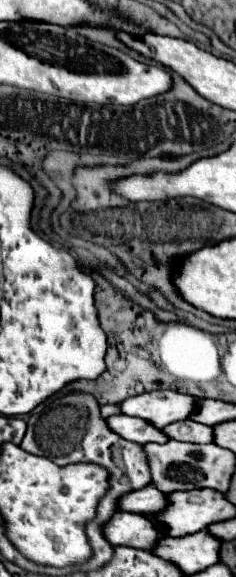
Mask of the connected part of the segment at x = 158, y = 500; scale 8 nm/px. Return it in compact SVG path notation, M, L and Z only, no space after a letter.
M152 484L120 500L120 510L128 510L136 514L156 514L156 512L162 512L166 506L168 506L168 494L154 488Z

